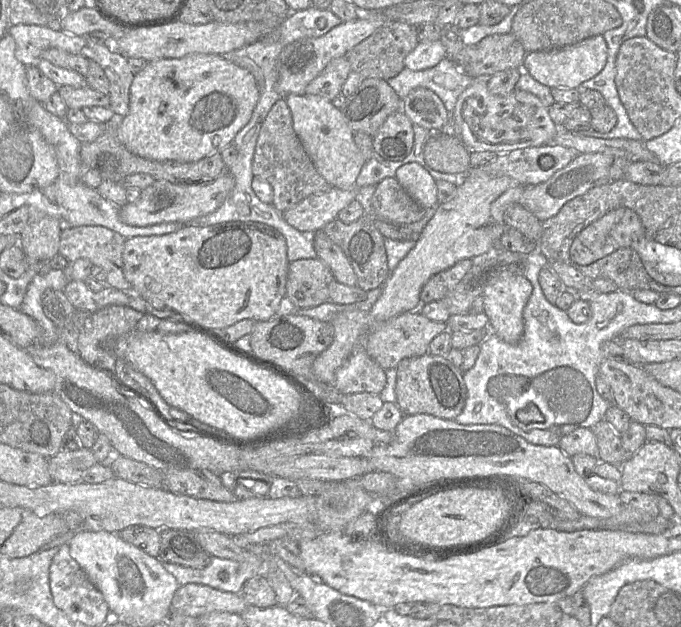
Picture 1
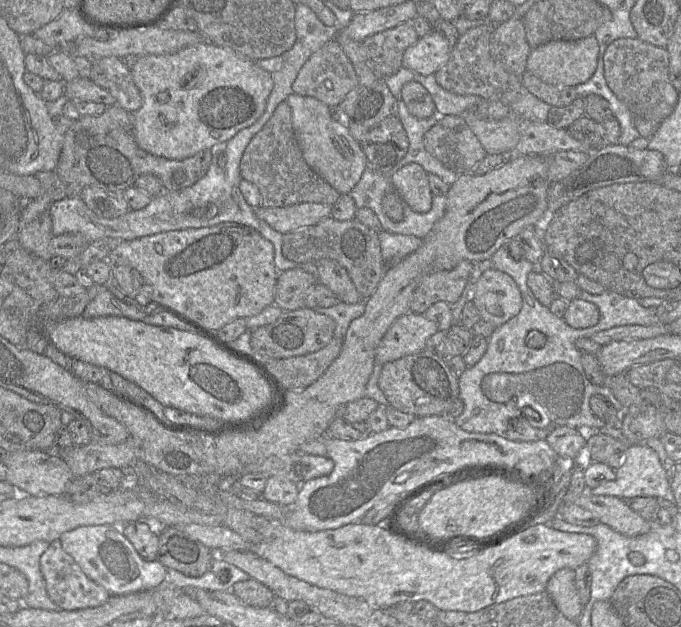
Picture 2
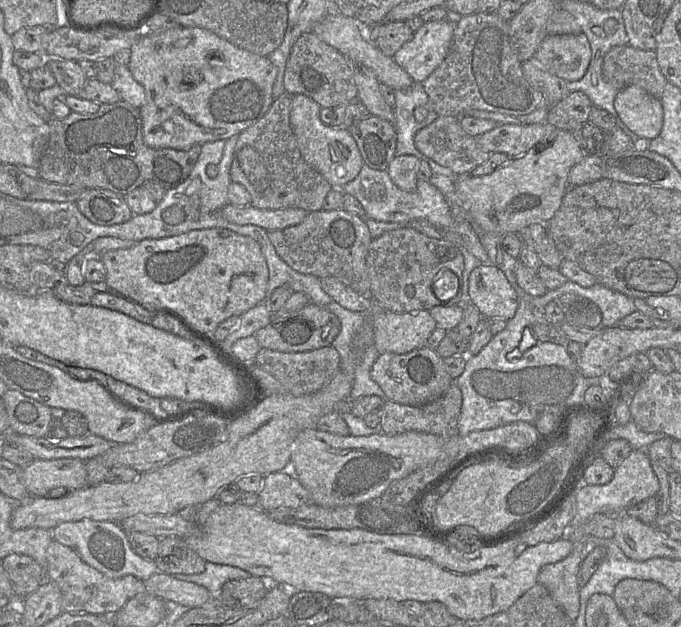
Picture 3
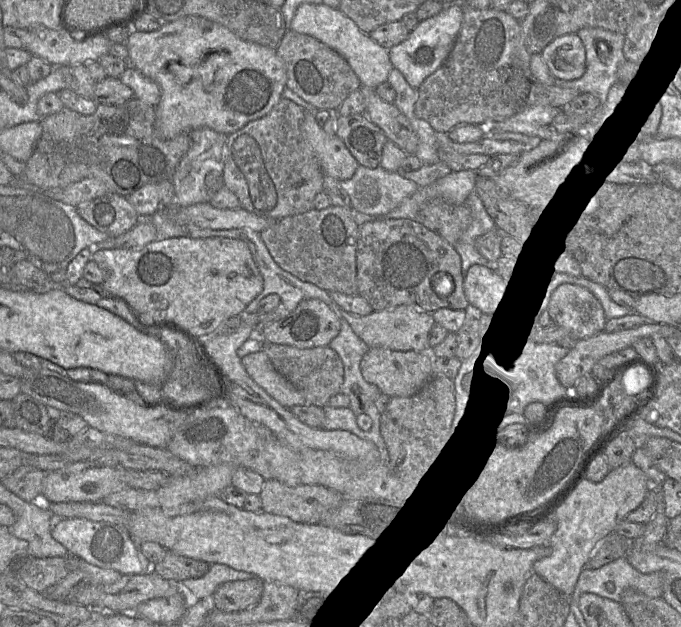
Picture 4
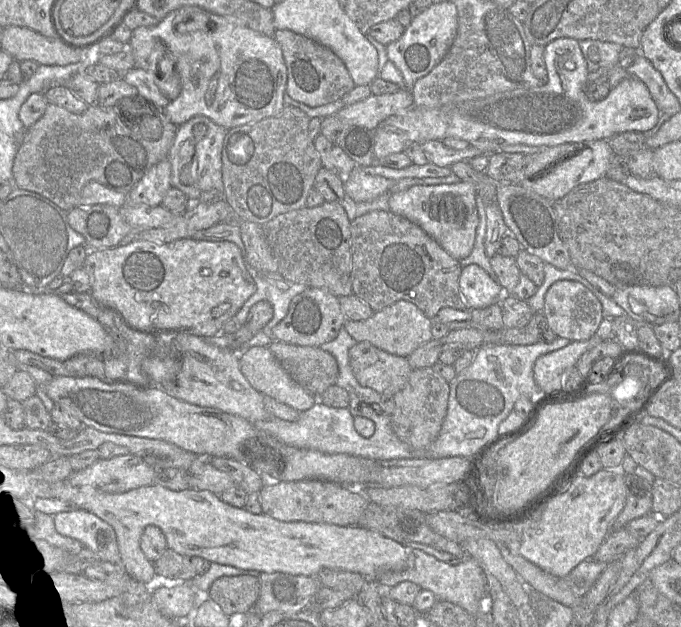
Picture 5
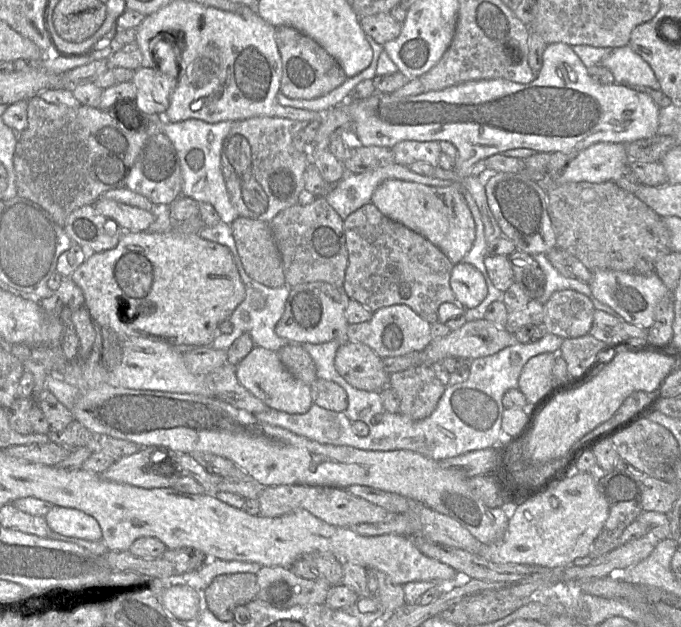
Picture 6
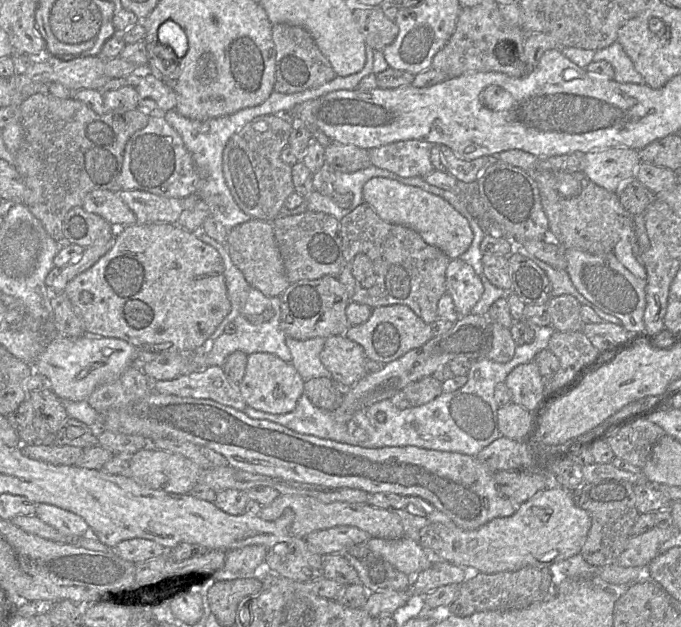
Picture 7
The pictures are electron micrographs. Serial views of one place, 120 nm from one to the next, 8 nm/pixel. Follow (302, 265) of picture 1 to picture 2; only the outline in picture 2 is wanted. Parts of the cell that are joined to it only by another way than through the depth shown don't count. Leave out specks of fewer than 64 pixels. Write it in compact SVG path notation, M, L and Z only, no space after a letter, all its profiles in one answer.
M299 268L279 273L274 304L284 312L304 307L307 290L317 282L316 276Z

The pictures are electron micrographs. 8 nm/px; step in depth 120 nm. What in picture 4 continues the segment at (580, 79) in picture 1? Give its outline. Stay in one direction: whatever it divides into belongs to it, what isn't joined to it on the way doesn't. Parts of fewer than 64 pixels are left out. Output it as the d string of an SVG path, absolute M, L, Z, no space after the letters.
M576 33L551 41L540 53L557 80L575 80L586 71L585 46Z

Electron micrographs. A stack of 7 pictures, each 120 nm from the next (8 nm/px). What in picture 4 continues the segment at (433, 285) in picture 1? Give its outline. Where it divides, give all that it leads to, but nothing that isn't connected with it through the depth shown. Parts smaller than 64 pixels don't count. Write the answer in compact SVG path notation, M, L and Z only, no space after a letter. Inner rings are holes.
M406 218L377 219L359 226L356 267L358 295L363 297L374 311L389 310L400 305L412 305L428 313L442 308L452 310L469 308L469 302L463 289L464 276L459 253L440 235L417 221ZM440 272L450 274L454 281L454 291L448 297L440 297L433 290L433 278Z

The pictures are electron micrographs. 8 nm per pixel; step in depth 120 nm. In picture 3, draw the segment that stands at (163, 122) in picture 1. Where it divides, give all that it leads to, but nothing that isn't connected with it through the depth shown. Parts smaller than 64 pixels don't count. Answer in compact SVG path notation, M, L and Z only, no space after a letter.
M179 26L156 33L141 32L130 52L128 68L146 92L146 102L139 110L143 139L151 148L188 150L195 144L226 141L259 121L274 101L272 89L278 70L269 58L241 49L207 29Z

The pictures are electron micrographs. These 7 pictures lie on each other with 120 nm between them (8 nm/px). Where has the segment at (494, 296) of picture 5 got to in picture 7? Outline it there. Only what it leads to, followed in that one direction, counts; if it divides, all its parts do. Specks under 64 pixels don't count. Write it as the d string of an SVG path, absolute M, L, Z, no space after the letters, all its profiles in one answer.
M460 258L451 259L446 268L446 291L460 316L471 314L484 287L473 267Z

